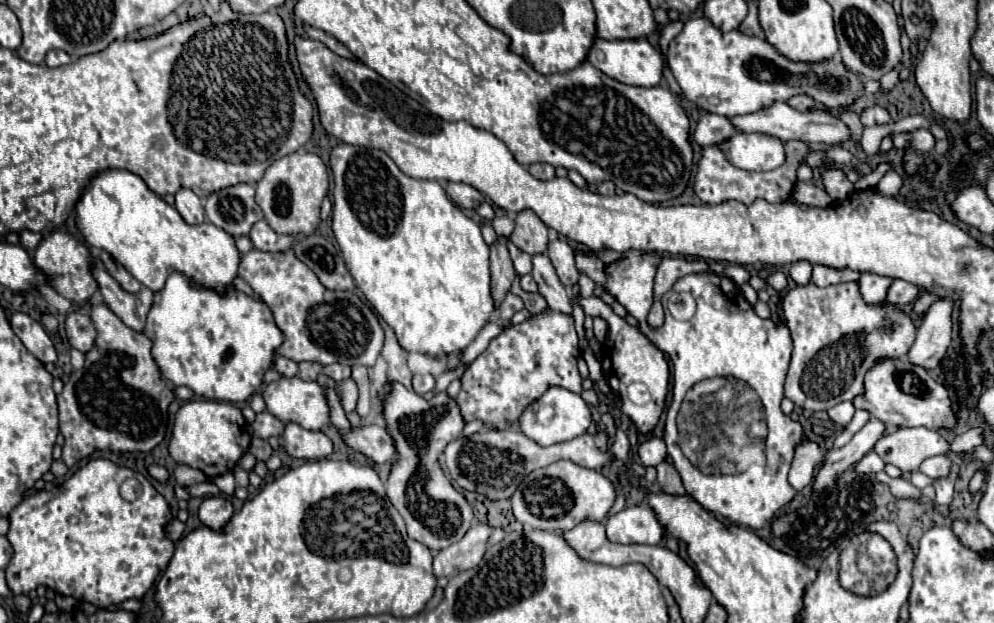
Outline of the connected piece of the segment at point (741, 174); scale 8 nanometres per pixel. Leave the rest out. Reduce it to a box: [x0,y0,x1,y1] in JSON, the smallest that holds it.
[693,141,809,205]

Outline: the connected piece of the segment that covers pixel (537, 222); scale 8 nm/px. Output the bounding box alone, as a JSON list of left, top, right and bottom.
[511,211,547,255]

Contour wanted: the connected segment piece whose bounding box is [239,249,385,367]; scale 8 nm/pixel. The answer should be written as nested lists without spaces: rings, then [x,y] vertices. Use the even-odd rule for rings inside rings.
[[[251,249],[247,255],[241,255],[239,275],[269,305],[277,327],[285,333],[285,343],[279,347],[279,355],[297,363],[317,361],[321,365],[341,363],[349,367],[375,365],[385,335],[371,307],[355,293],[323,287],[317,275],[299,261],[291,249],[277,253]]]

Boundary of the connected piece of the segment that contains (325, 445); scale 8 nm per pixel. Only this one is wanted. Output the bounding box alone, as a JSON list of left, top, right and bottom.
[283,423,333,459]

